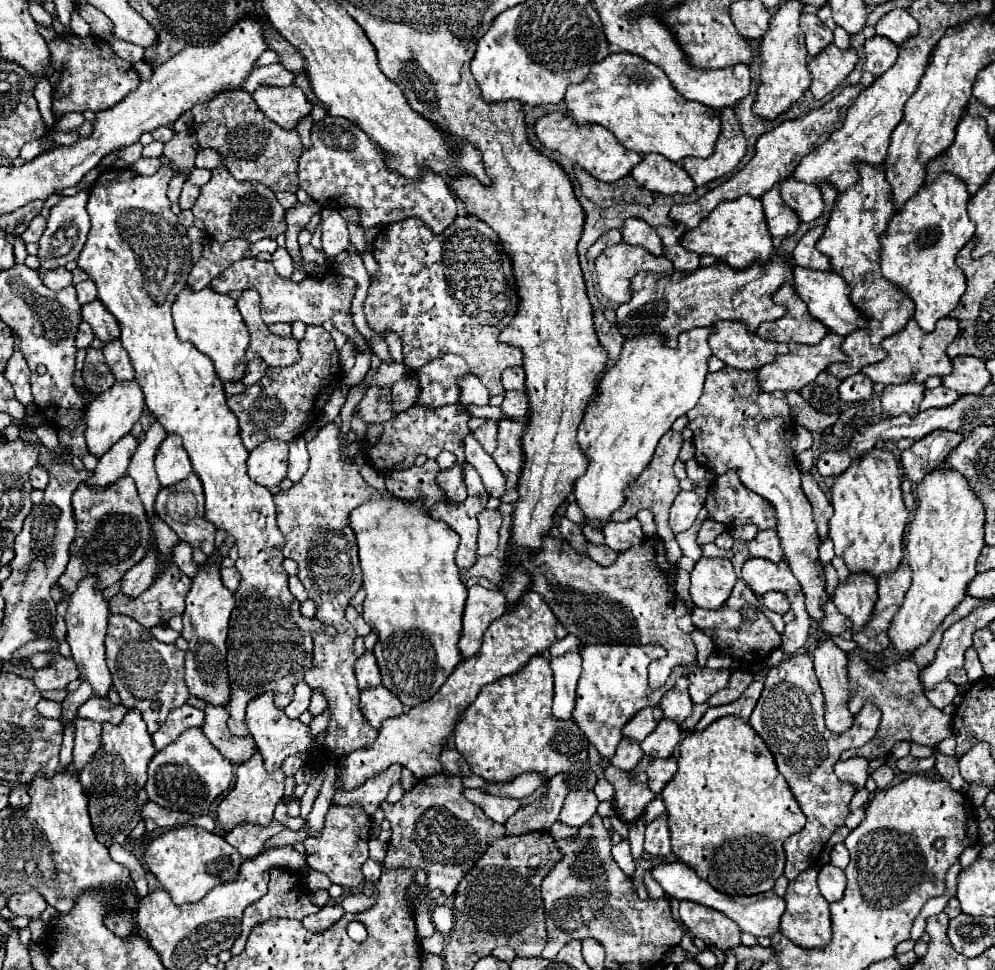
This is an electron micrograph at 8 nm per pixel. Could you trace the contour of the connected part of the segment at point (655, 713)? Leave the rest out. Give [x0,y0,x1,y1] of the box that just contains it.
[622,706,662,742]

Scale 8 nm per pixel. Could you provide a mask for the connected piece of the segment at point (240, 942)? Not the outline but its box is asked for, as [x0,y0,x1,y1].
[230,868,320,954]

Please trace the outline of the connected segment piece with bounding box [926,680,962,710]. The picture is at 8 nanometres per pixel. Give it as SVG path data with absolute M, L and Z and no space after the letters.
M944 680L942 684L938 684L934 690L930 690L930 692L926 692L926 698L936 706L936 708L944 708L944 706L948 706L956 696L960 696L962 692L958 690L958 686L954 684L954 682L950 682L950 680Z

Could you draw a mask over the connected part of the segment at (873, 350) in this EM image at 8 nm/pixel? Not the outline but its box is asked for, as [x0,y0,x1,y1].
[816,164,914,380]

